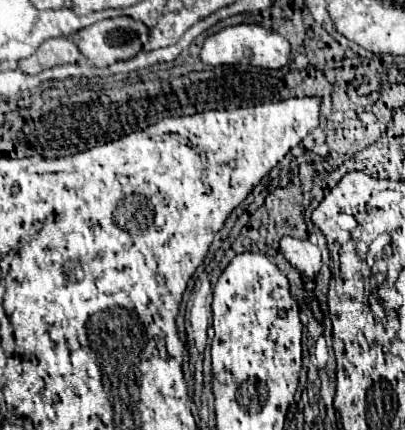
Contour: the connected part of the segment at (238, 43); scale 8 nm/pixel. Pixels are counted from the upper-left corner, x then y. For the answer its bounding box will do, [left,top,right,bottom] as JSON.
[201,25,289,69]

